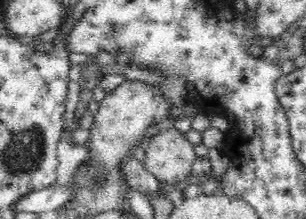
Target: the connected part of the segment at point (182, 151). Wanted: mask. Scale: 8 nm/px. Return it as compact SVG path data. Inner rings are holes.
M168 125L147 141L143 163L158 181L178 184L190 177L196 157L184 133Z

